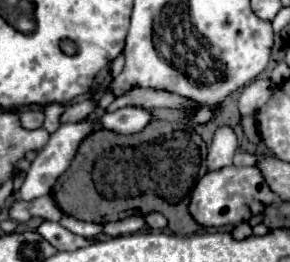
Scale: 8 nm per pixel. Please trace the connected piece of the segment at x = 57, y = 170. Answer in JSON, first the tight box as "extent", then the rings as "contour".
{"extent":[20,123,92,201],"contour":[[[62,123],[56,133],[50,135],[48,145],[38,151],[32,161],[26,179],[20,189],[20,199],[32,201],[42,195],[50,195],[56,179],[70,167],[80,141],[92,133],[92,123]]]}

